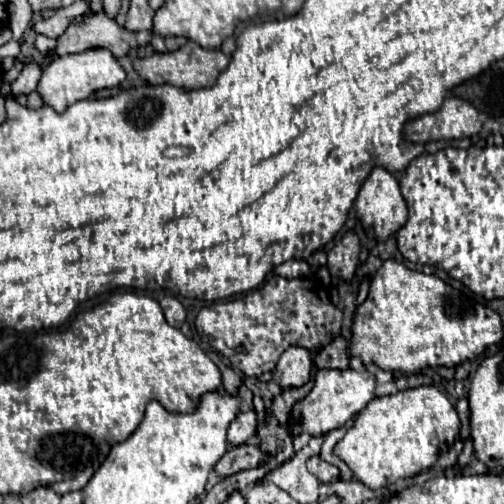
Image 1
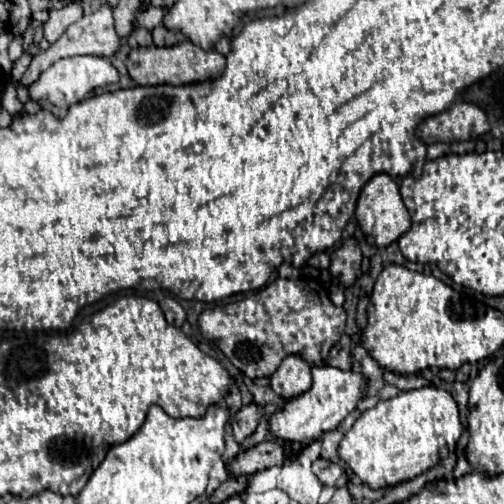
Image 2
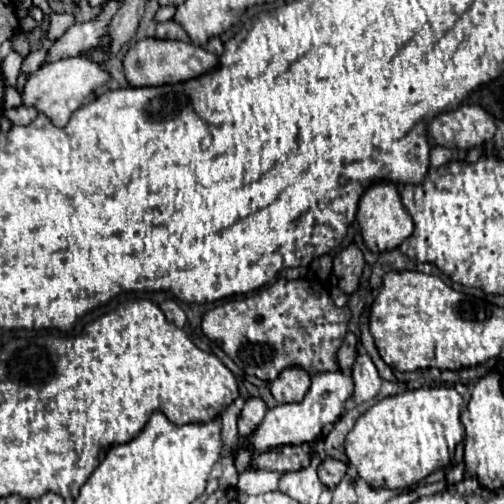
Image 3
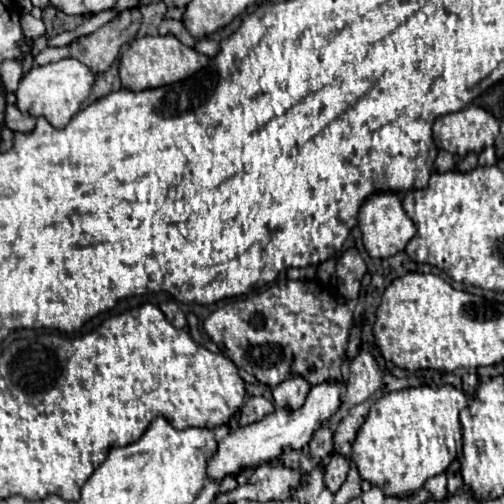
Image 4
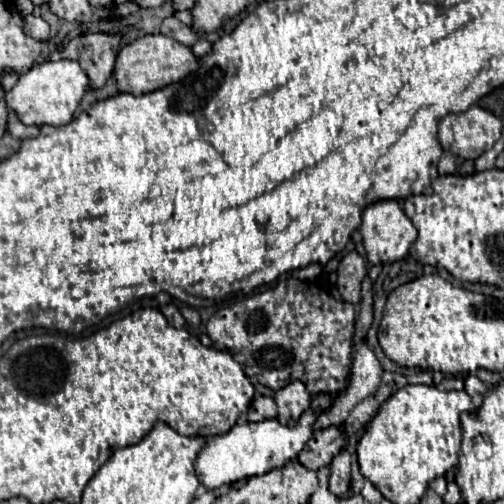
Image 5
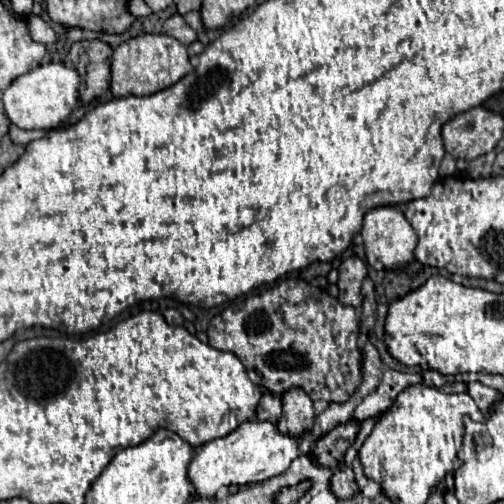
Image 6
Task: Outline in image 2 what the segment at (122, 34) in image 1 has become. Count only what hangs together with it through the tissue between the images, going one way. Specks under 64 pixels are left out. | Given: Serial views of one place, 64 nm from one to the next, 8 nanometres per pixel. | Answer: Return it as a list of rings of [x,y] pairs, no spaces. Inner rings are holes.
[[[104,4],[104,6],[100,6],[94,14],[82,16],[78,22],[70,24],[70,26],[66,28],[66,32],[64,32],[54,44],[50,44],[48,50],[44,50],[44,52],[40,52],[38,56],[34,56],[32,62],[30,62],[30,66],[28,66],[28,70],[26,70],[24,76],[20,78],[20,84],[24,84],[24,86],[28,88],[32,82],[38,80],[38,76],[40,76],[50,64],[54,64],[54,62],[60,60],[60,58],[80,56],[80,54],[96,54],[96,56],[112,58],[112,56],[120,50],[120,46],[122,46],[122,40],[120,40],[120,36],[118,36],[116,30],[114,30],[112,8],[110,8],[108,4]]]

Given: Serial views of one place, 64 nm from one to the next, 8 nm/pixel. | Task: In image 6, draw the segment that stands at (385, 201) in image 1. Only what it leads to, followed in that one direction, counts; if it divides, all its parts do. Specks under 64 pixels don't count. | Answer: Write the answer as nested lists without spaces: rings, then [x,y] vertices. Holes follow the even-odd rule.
[[[378,206],[366,212],[364,216],[364,226],[362,226],[362,238],[364,238],[364,248],[366,248],[366,260],[372,268],[376,270],[390,270],[390,268],[400,268],[408,262],[414,260],[414,248],[418,244],[418,236],[406,216],[402,214],[400,208],[396,206]]]

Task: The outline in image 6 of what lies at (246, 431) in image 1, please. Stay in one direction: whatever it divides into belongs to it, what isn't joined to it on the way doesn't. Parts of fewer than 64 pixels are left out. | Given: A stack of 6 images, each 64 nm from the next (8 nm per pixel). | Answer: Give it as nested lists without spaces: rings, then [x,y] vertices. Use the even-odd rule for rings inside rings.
[[[264,394],[260,398],[260,404],[256,408],[256,420],[268,420],[268,422],[278,422],[282,414],[282,404],[280,398],[274,394]]]

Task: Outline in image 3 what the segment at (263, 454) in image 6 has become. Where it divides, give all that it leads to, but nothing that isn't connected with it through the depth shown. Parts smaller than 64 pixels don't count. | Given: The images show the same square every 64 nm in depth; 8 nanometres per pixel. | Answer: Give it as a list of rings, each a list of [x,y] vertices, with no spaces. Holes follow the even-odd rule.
[[[342,370],[320,372],[312,378],[312,386],[302,402],[278,404],[272,410],[268,410],[258,430],[254,430],[254,434],[244,438],[244,442],[254,446],[254,454],[266,452],[282,444],[310,444],[312,440],[316,440],[316,436],[324,432],[328,424],[334,424],[346,412],[346,404],[352,398],[352,392],[354,384],[350,374],[344,374]]]

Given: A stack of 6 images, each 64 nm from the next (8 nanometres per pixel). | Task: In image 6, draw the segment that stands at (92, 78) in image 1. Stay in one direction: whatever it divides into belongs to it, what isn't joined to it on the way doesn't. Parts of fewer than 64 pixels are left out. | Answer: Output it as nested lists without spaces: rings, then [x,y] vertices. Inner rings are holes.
[[[50,62],[50,64],[38,66],[36,70],[18,76],[4,90],[6,114],[12,124],[24,130],[58,128],[68,122],[68,116],[78,104],[78,86],[80,86],[80,74],[74,68],[68,68],[62,62]]]

